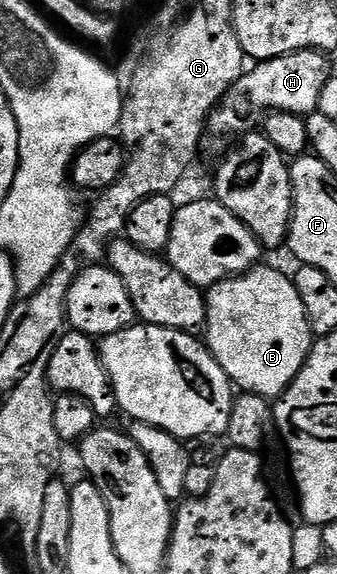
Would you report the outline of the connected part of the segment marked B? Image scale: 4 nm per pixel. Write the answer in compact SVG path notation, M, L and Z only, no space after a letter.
M256 266L206 289L205 343L236 389L278 398L307 360L313 333L290 275Z

